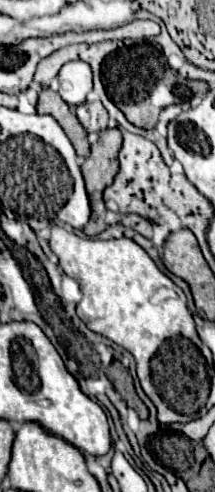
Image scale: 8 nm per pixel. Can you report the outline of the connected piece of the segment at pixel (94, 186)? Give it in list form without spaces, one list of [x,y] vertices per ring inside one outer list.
[[[104,129],[98,133],[98,141],[92,145],[90,155],[82,163],[82,175],[86,179],[86,191],[90,197],[92,217],[88,225],[84,227],[84,233],[88,237],[96,237],[102,233],[106,225],[106,207],[102,201],[102,193],[108,185],[112,185],[120,163],[118,163],[118,151],[122,147],[122,135],[118,129]]]

